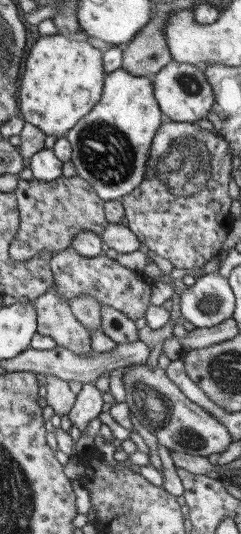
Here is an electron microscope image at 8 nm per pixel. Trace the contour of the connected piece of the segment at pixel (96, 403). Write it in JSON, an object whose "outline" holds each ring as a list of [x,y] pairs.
{"outline":[[[90,381],[90,383],[83,384],[68,414],[71,424],[80,431],[84,430],[91,420],[98,416],[103,417],[102,404],[104,404],[102,393],[96,388],[95,383]]]}

